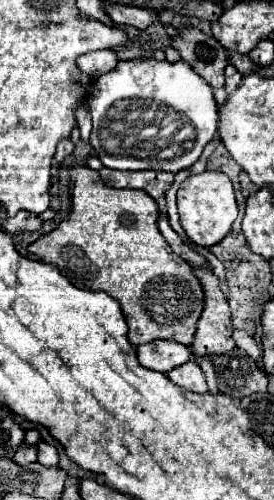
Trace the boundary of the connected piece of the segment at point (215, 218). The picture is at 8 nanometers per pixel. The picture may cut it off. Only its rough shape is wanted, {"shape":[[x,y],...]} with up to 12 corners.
{"shape":[[223,172],[187,176],[177,192],[191,242],[219,244],[237,218]]}

